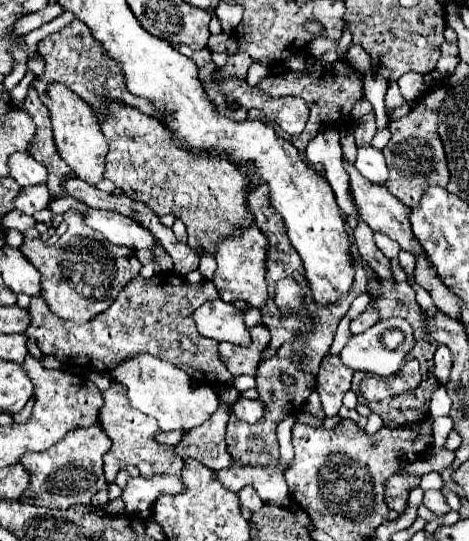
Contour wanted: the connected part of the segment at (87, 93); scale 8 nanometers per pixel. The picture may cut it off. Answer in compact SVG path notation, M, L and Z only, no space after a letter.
M76 18L68 26L64 26L60 32L38 42L38 54L46 62L44 72L38 76L38 80L48 84L60 82L66 88L74 90L74 94L78 94L86 102L94 102L98 94L110 94L110 98L118 98L118 102L134 106L146 114L146 106L142 106L142 98L134 98L128 94L122 82L122 70L118 70L118 64L106 58L106 52L102 50L102 46L98 46L94 38L90 38L90 30L86 30L86 26L82 26L82 22L78 22Z

